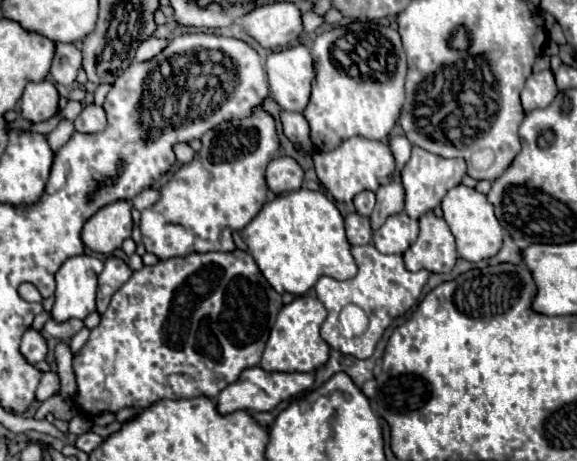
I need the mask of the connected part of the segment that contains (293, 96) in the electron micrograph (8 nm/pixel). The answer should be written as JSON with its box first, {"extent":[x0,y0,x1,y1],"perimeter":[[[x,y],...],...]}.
{"extent":[266,44,314,112],"perimeter":[[[300,44],[266,58],[266,72],[272,98],[290,112],[302,112],[310,98],[314,66],[310,50]]]}

